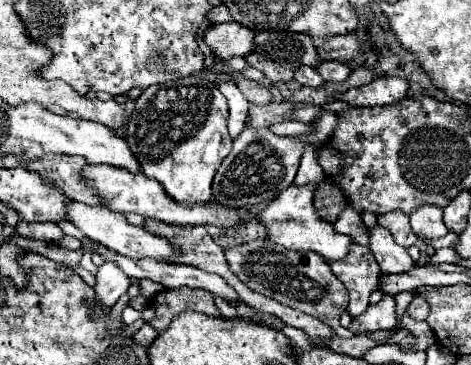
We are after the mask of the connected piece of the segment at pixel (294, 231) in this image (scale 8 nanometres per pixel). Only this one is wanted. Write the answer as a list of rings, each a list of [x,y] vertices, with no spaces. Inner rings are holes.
[[[313,184],[307,186],[289,186],[285,190],[281,190],[277,194],[277,198],[273,198],[273,202],[267,204],[267,208],[263,208],[257,214],[257,220],[267,228],[267,238],[283,248],[289,250],[311,250],[317,252],[319,256],[327,258],[327,260],[339,260],[345,258],[349,252],[349,246],[353,244],[351,236],[345,234],[337,234],[333,230],[333,224],[323,222],[313,208]]]

